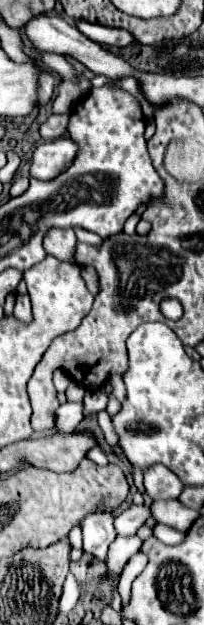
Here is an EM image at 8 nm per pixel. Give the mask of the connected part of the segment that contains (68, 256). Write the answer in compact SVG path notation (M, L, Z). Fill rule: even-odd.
M51 229L43 239L43 247L45 247L47 255L53 255L59 261L77 263L73 259L75 247L77 247L77 237L75 237L73 229Z

